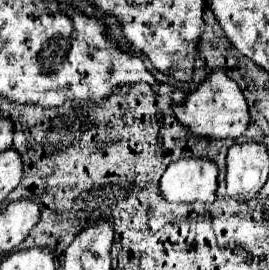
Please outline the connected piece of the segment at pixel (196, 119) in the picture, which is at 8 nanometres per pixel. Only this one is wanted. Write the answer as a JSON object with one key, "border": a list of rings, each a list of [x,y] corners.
{"border":[[[222,70],[212,72],[200,84],[200,88],[196,88],[192,94],[188,94],[188,98],[184,102],[178,102],[174,106],[174,114],[180,120],[180,124],[184,124],[184,128],[188,128],[188,132],[192,132],[192,136],[210,138],[210,140],[224,140],[224,138],[238,140],[246,132],[248,118],[250,118],[244,94],[240,92],[238,84],[234,80],[230,80]]]}

